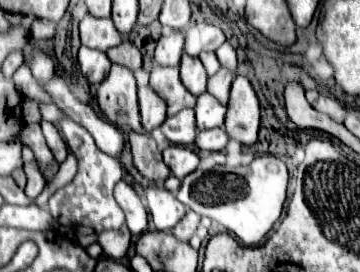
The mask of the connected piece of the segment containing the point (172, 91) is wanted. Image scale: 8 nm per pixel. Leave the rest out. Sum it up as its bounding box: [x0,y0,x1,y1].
[151,64,197,116]

